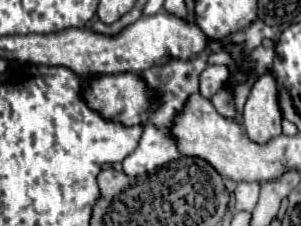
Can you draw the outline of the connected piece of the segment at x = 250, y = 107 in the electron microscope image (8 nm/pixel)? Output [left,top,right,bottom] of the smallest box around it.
[242,70,282,142]

